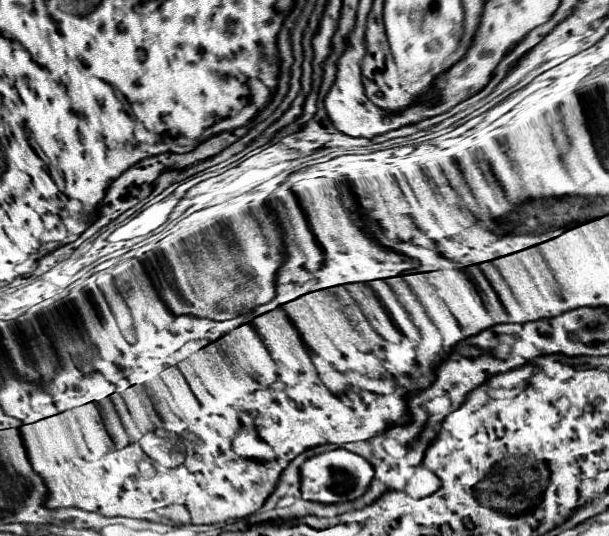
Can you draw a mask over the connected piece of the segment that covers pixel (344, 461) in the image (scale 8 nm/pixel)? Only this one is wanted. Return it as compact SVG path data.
M333 449L327 453L313 455L301 465L299 473L301 473L301 497L307 501L319 501L319 503L353 501L367 491L373 479L373 467L363 457L347 449Z

